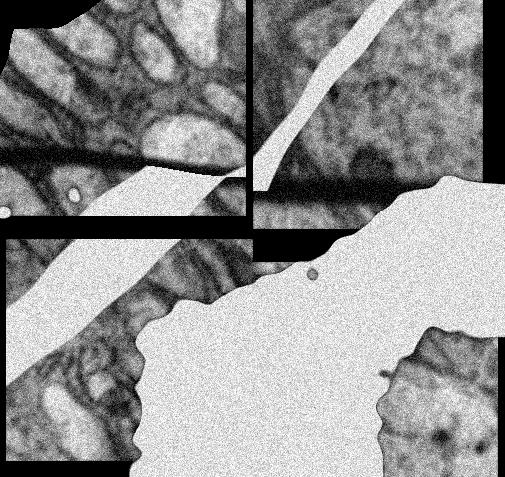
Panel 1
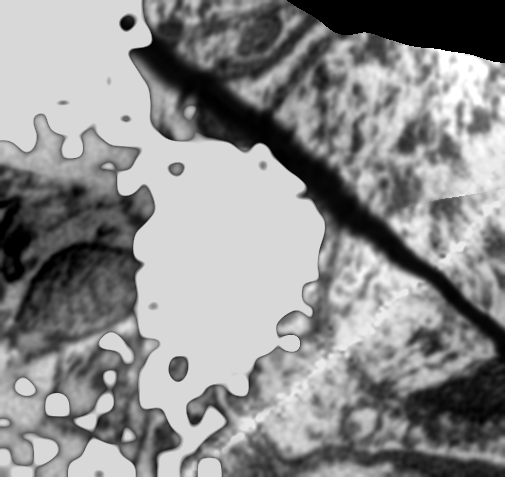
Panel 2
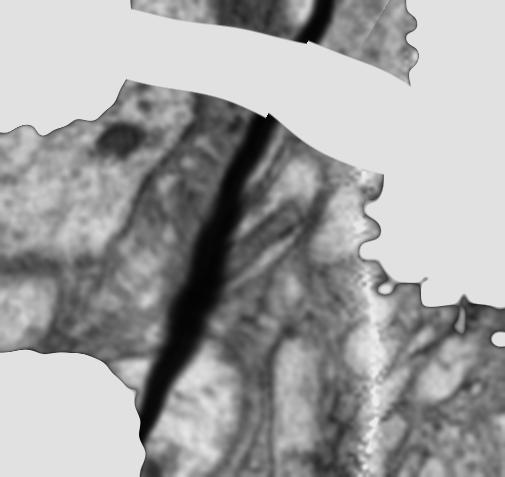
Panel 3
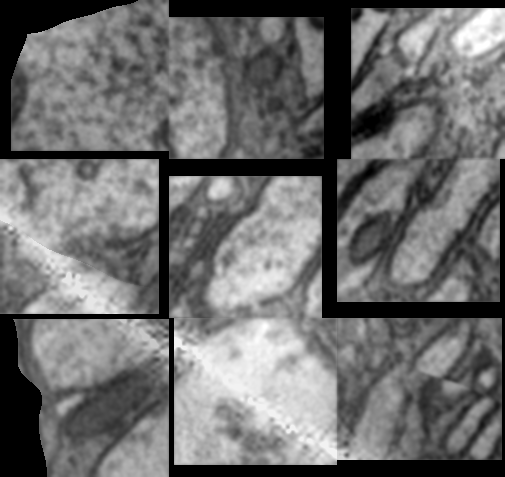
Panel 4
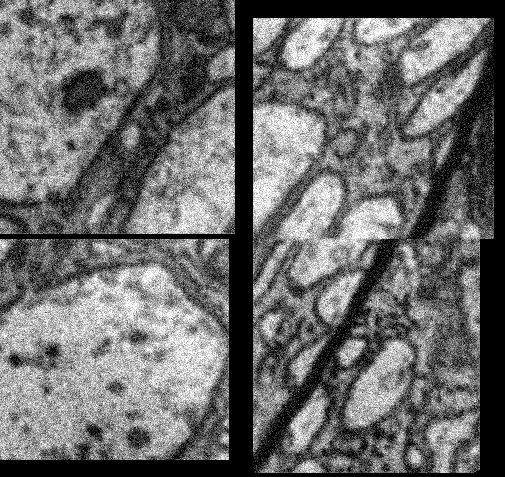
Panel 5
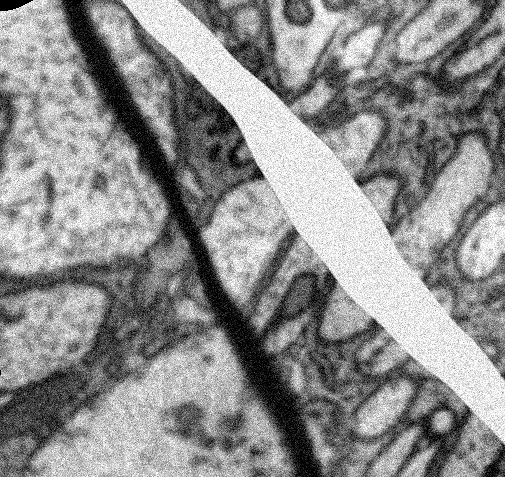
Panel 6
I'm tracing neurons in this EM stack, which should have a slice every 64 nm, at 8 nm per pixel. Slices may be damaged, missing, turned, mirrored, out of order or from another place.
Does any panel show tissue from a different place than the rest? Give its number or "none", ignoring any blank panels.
2

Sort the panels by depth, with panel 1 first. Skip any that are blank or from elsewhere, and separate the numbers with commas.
1, 5, 3, 6, 4

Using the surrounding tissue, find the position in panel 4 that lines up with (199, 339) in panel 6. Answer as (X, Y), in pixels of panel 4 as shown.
(229, 334)

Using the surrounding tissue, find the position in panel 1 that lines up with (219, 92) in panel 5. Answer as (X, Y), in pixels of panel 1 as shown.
(232, 132)

